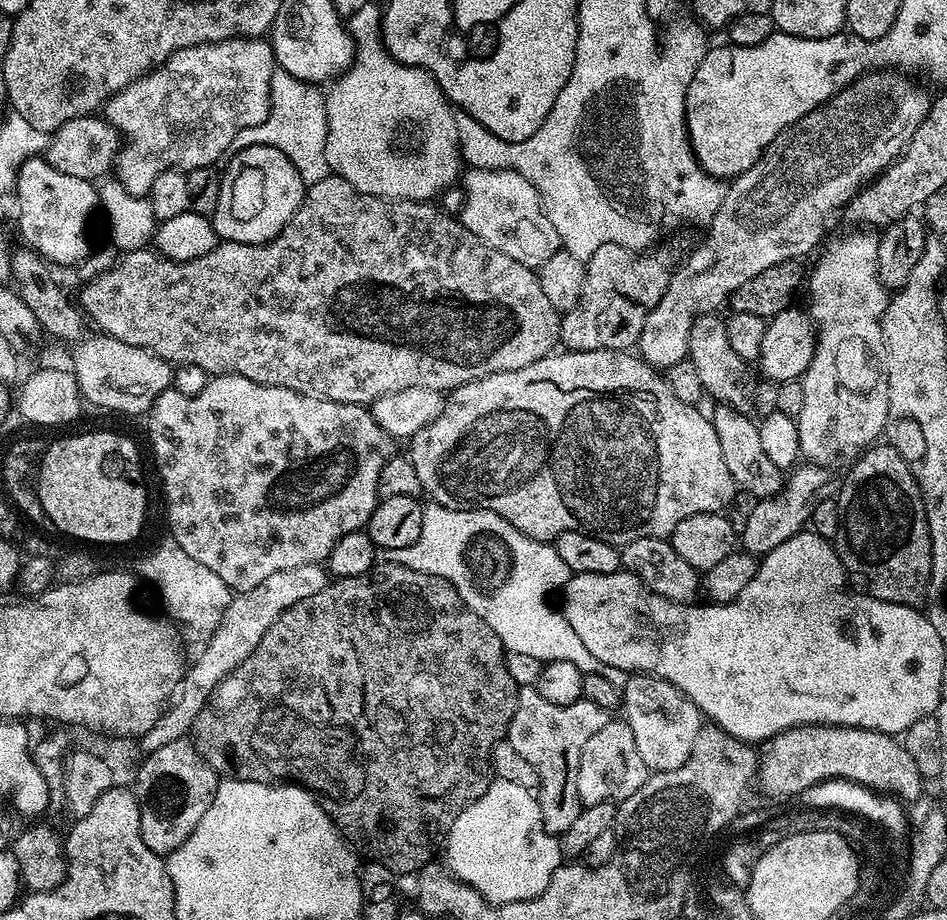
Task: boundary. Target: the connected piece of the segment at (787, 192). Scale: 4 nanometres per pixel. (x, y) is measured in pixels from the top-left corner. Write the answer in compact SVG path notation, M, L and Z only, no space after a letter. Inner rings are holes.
M872 70L867 74L848 84L837 92L831 100L827 100L825 104L815 108L810 114L806 114L798 122L788 125L783 132L778 134L778 138L774 138L774 142L770 142L770 146L766 146L766 150L758 158L758 162L754 162L754 166L750 166L750 170L746 170L741 176L735 177L727 185L724 197L722 198L722 206L718 206L718 210L714 214L714 218L707 225L708 241L700 244L696 248L696 252L692 252L688 256L688 261L681 266L680 269L673 271L668 278L666 286L666 294L662 294L662 298L658 302L658 306L654 306L654 310L648 312L644 325L640 330L640 336L635 342L635 347L640 348L638 356L645 364L649 364L653 370L666 370L670 366L674 366L674 362L682 362L688 354L688 338L692 324L699 316L707 316L715 313L716 308L720 308L729 303L734 290L738 290L738 286L743 286L746 282L750 282L750 278L762 274L762 270L770 270L770 266L778 266L786 260L799 261L800 256L804 256L807 252L815 253L821 247L820 239L824 236L824 223L831 218L832 215L839 213L841 209L847 205L848 201L865 187L873 178L881 175L884 169L904 151L904 147L910 142L910 138L914 138L914 130L918 130L918 126L922 126L922 118L926 118L930 96L927 96L920 88L915 88L908 80L899 80L896 76L887 76L887 71Z

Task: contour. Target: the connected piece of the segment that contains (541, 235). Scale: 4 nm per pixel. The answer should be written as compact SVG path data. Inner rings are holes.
M468 168L462 176L462 191L464 202L458 213L460 223L494 250L533 270L538 270L546 258L561 251L560 235L554 222L550 222L544 201L522 173L498 168Z

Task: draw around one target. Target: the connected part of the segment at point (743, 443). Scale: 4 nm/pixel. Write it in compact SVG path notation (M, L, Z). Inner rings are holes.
M716 404L713 409L712 416L710 415L710 426L716 432L716 444L722 446L722 462L724 463L724 468L730 470L730 478L733 485L739 491L748 492L757 498L776 495L784 487L786 476L781 468L774 466L774 462L770 462L770 458L766 458L766 453L762 446L762 438L758 435L759 423L755 419L752 421L751 415L738 412L726 404Z

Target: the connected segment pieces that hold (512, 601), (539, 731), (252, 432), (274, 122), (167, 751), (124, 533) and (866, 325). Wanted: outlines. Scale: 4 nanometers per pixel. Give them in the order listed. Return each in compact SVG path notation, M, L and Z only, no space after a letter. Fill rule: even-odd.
M429 503L422 514L422 534L418 534L418 542L405 548L382 548L378 552L381 561L390 564L401 564L410 570L418 570L422 574L434 574L438 578L446 578L458 590L462 602L498 634L508 652L530 654L541 662L557 660L570 662L583 672L597 672L602 678L614 682L622 690L626 686L629 673L621 668L606 666L606 662L598 662L585 644L574 634L570 622L566 622L563 611L552 609L548 599L552 592L559 593L568 583L569 570L566 562L558 558L558 550L551 543L535 540L522 534L506 518L486 511L485 508L470 510L454 510L441 504ZM472 532L500 532L508 544L512 544L512 556L516 556L516 572L512 572L512 580L508 580L508 588L504 592L496 592L496 596L480 596L472 584L468 584L468 568L464 568L464 560L460 560L460 552L464 552L464 544L472 540Z
M535 686L520 688L518 706L512 715L506 738L525 756L530 766L538 770L540 817L548 832L563 834L566 830L570 830L574 818L578 818L582 807L578 798L578 762L582 758L582 746L586 746L586 742L590 742L590 738L593 734L598 734L602 726L606 726L608 719L610 719L610 713L602 710L602 706L594 706L594 702L589 700L582 698L578 702L570 702L570 706L554 706L554 702L546 702L546 698L538 694Z
M226 375L212 376L204 389L198 394L187 396L178 394L174 387L167 388L158 398L154 398L152 409L146 413L148 420L148 440L152 443L152 456L156 459L156 468L160 471L160 484L164 487L164 496L168 501L164 508L168 511L168 528L171 539L175 540L194 562L202 562L206 570L214 570L222 582L233 593L254 590L258 582L270 578L278 570L290 570L290 566L302 566L327 561L330 550L338 538L351 532L361 531L367 525L378 503L376 483L382 466L394 454L394 441L374 422L371 411L362 404L339 404L326 400L323 396L303 396L282 386L266 386L250 382L250 378Z
M276 71L272 76L270 88L270 110L268 117L258 126L250 126L234 138L232 148L239 150L265 144L274 146L294 162L294 170L302 178L305 186L314 182L322 182L330 173L326 162L326 134L328 119L326 118L326 96L315 84L307 84L299 76Z
M191 739L169 742L162 750L147 753L139 761L134 783L142 842L146 842L150 850L167 857L194 834L194 826L198 826L202 814L210 810L217 783L218 773L201 758Z
M80 432L77 436L64 436L43 449L43 459L39 463L39 476L36 479L37 498L41 500L42 510L52 520L53 529L65 532L76 540L89 540L92 544L128 544L144 528L144 515L148 512L148 496L144 493L144 484L140 481L140 452L128 436L119 436L116 432Z
M872 230L852 231L856 232L838 237L828 249L825 247L819 253L820 261L812 277L806 280L806 315L815 331L816 345L810 366L800 380L803 401L798 417L798 438L801 457L817 466L832 466L843 452L859 453L867 449L885 435L888 427L888 359L882 338L882 318L890 296L878 274L880 238Z

